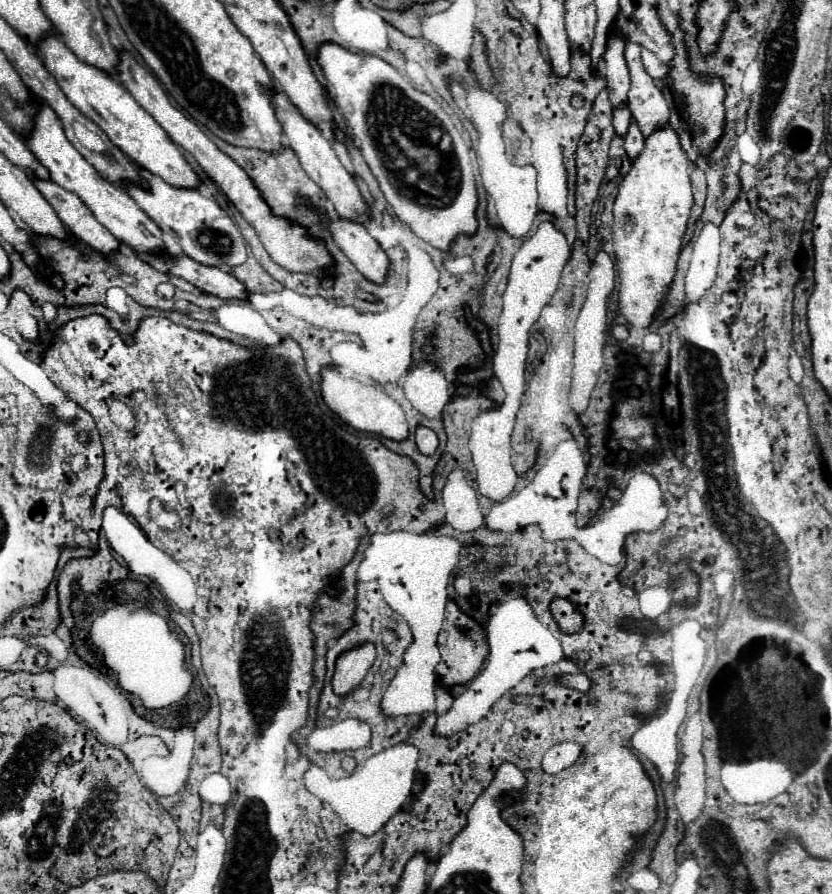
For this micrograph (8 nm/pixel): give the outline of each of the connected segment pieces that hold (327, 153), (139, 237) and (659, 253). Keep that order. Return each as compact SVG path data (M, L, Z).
M277 93L273 97L273 107L277 111L277 119L283 125L283 133L285 133L287 145L297 153L297 157L301 161L301 167L323 189L327 199L333 203L335 211L341 217L347 217L349 221L359 221L361 215L367 215L369 207L367 207L363 195L359 193L359 187L357 187L355 179L345 171L345 167L341 165L341 161L337 159L337 155L333 151L333 145L321 135L321 131L313 123L303 119L303 115L291 105L291 101L287 99L285 93Z
M41 103L41 111L35 117L31 135L25 137L25 143L33 151L33 155L49 169L51 181L55 181L57 185L65 187L71 193L77 193L77 197L93 211L95 219L103 227L107 227L121 243L133 247L137 253L149 253L155 257L159 257L163 253L165 243L161 239L161 229L155 225L155 221L151 221L151 217L147 217L147 213L143 213L139 209L139 205L135 205L135 201L127 195L125 189L105 181L95 171L95 167L85 161L85 157L67 141L63 127L61 127L61 121L49 105Z
M663 125L645 139L645 149L619 185L613 205L613 253L617 259L619 309L637 329L645 329L651 323L675 275L681 239L693 205L687 165L679 133L671 129L671 125Z

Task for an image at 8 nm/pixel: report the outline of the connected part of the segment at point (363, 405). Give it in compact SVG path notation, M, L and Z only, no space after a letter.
M323 367L321 369L321 397L323 397L323 403L337 417L341 417L345 423L349 423L357 431L375 433L391 441L405 441L409 437L409 427L407 427L403 409L379 385L347 379L335 367Z

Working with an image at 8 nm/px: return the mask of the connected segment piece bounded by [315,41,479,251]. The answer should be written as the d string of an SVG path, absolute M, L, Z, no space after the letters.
M321 43L315 55L317 65L323 71L327 87L331 89L331 97L337 105L339 115L347 121L347 127L353 139L359 143L359 149L379 181L379 187L393 207L395 215L413 229L417 237L431 243L439 251L449 251L451 243L463 233L469 235L477 229L477 185L469 159L469 149L463 143L457 127L445 109L427 93L419 91L405 79L393 65L375 55L351 53L337 43Z

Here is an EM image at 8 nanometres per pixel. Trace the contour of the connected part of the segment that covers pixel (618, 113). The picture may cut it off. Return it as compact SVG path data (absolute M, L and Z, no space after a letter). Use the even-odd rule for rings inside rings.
M623 105L623 109L615 109L615 113L613 113L613 127L615 127L617 135L623 137L627 133L629 119L631 119L631 111L629 111L627 105Z

